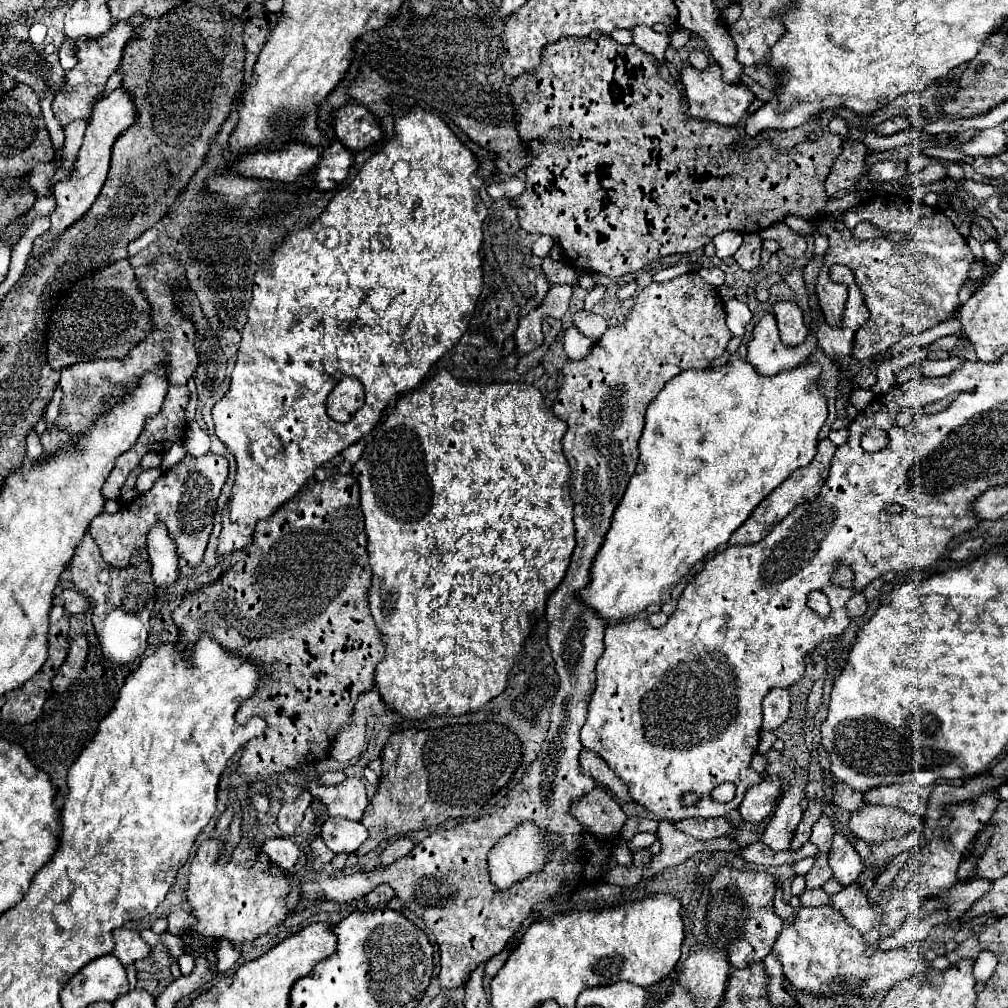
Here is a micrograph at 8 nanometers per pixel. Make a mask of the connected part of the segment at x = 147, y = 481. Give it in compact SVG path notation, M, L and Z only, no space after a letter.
M158 467L158 469L150 469L150 471L142 471L142 473L138 475L138 479L136 479L136 489L138 489L140 493L148 493L148 491L152 489L154 481L156 481L160 475L162 475L160 467Z

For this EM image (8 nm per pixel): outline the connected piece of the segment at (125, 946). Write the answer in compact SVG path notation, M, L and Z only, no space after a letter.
M122 927L122 929L116 929L112 935L114 935L114 943L116 943L114 955L122 961L124 967L132 965L138 959L144 959L150 953L150 945L146 945L140 939L138 931Z

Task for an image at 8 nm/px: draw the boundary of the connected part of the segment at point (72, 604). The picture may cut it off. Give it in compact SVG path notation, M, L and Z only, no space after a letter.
M64 589L60 595L62 595L62 599L64 599L64 609L66 609L70 615L86 611L88 601L86 601L86 597L84 597L82 593L78 593L76 589Z

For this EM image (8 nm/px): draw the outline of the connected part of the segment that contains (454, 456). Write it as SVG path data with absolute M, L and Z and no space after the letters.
M442 369L440 371L440 377L432 379L428 383L428 387L420 389L420 391L414 391L406 397L400 397L398 403L396 403L396 411L392 415L388 415L388 419L384 419L382 425L378 425L378 435L376 439L372 441L372 447L366 447L362 451L362 457L358 459L358 463L354 465L352 469L352 477L356 477L358 485L360 485L360 505L362 505L362 513L364 513L364 519L366 519L366 535L368 535L368 563L372 567L372 587L370 587L370 611L372 611L372 617L378 625L378 629L382 631L384 635L384 641L386 641L386 655L384 659L378 663L376 667L376 687L382 695L382 699L392 705L402 717L406 719L424 719L432 713L436 715L460 715L460 713L468 713L468 711L478 711L484 703L488 703L492 697L500 695L500 691L504 691L506 687L506 681L508 681L508 671L512 669L512 665L516 663L516 659L522 655L522 643L524 639L528 637L528 633L532 631L532 627L536 625L538 619L544 617L544 609L546 609L546 599L550 597L550 593L558 587L558 583L562 581L566 569L568 569L568 563L570 563L570 555L574 551L574 503L570 499L570 465L562 453L562 437L566 433L566 423L562 419L558 419L552 409L546 409L544 405L544 399L541 392L532 385L516 381L512 383L476 383L476 381L470 381L470 379L460 379L460 377L454 377L452 375L452 369Z

